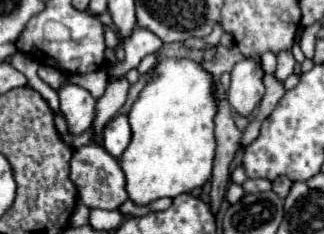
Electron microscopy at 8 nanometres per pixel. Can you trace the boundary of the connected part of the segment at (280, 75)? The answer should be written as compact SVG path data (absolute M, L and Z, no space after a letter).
M280 52L278 54L278 66L276 66L276 72L274 72L274 76L280 80L280 82L284 82L292 72L294 72L294 58L292 58L292 54L290 52Z

